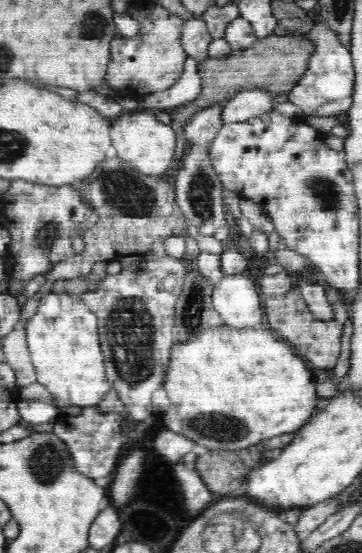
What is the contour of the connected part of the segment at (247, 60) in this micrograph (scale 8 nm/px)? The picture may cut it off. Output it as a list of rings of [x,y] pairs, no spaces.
[[[270,33],[259,38],[252,46],[244,50],[232,50],[225,59],[212,59],[198,63],[198,83],[200,91],[192,103],[168,108],[171,126],[180,133],[187,121],[196,113],[209,109],[211,105],[225,104],[236,93],[248,89],[261,88],[269,91],[271,96],[288,93],[299,83],[301,75],[308,71],[309,58],[315,51],[315,40],[309,33]]]

